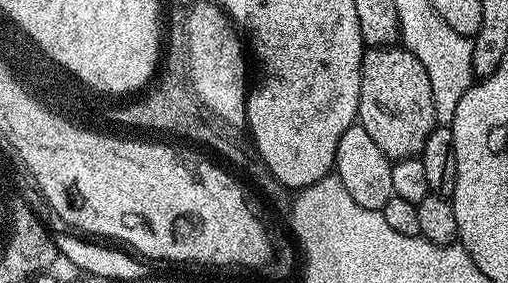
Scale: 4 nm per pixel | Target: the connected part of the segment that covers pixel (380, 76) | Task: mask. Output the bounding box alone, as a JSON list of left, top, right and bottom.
[357,44,436,161]

